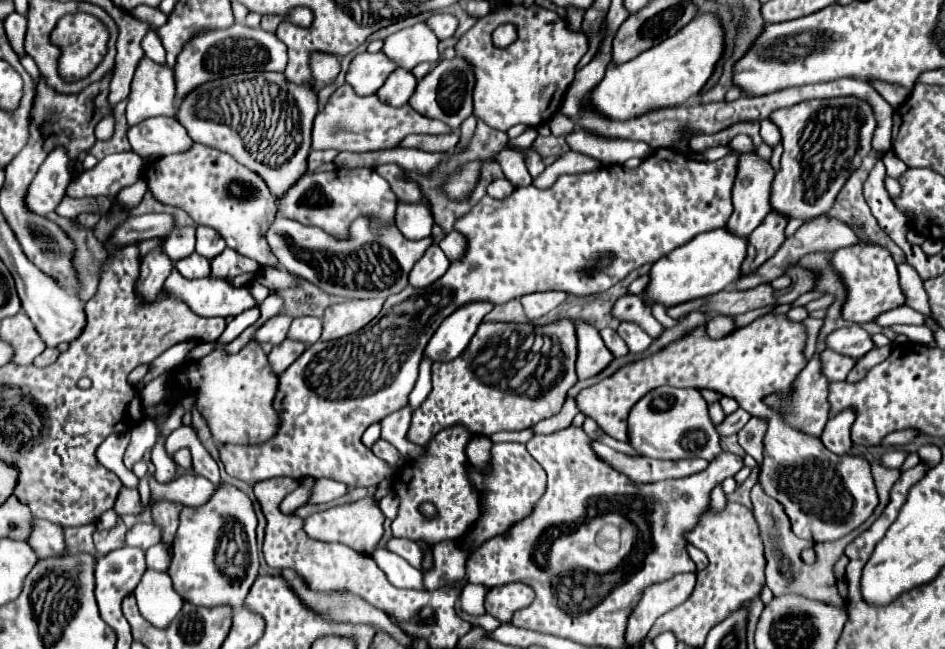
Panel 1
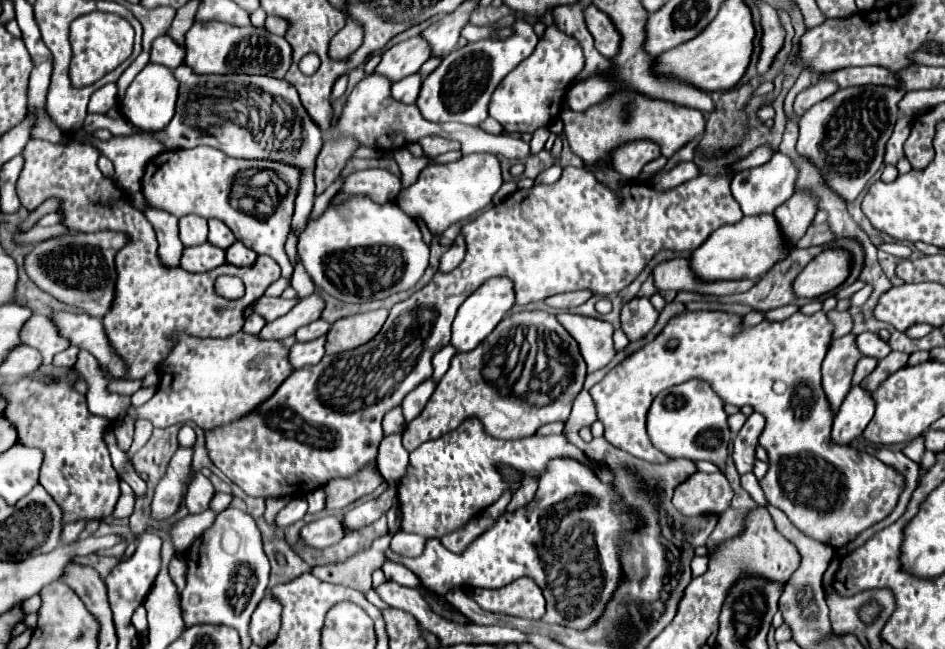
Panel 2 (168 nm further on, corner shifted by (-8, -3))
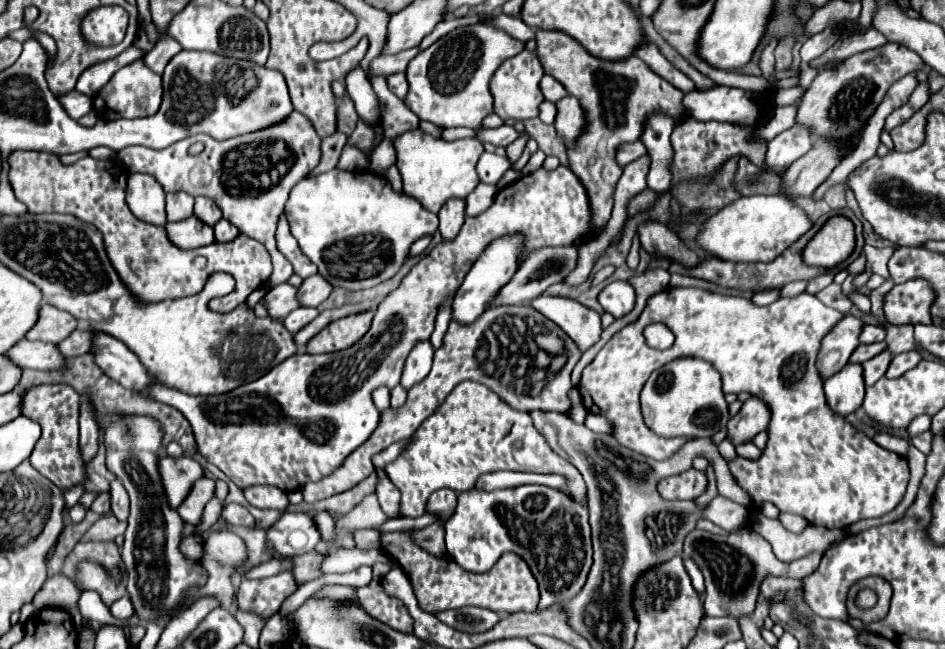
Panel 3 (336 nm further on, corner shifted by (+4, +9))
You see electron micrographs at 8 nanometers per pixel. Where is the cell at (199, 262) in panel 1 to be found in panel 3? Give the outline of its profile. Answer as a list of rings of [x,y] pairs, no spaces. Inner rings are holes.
[[[190,216],[188,220],[180,220],[174,224],[166,224],[166,234],[168,238],[172,238],[172,244],[184,250],[200,248],[204,244],[214,242],[214,230],[208,224],[200,222],[196,216]]]

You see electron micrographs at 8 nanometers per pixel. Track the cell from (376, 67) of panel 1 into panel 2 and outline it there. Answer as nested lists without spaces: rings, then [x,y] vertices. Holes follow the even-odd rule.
[[[414,36],[406,42],[388,48],[382,54],[382,62],[378,64],[376,72],[390,78],[392,82],[398,82],[408,74],[416,74],[430,56],[432,48],[428,46],[428,42],[420,36]]]

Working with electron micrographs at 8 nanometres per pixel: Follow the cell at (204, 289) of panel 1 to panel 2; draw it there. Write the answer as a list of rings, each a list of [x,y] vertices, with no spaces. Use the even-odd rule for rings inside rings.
[[[262,296],[254,304],[254,312],[260,314],[262,318],[266,318],[270,322],[270,320],[276,320],[276,318],[288,314],[292,310],[292,306],[296,306],[296,302],[298,300],[284,300],[284,298],[268,298],[268,296]]]

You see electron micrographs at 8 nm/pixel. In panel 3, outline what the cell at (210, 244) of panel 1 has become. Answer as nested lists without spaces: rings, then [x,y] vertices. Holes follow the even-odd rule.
[[[198,196],[196,204],[194,204],[194,216],[200,218],[204,224],[214,226],[222,218],[222,212],[220,212],[220,208],[210,198]]]

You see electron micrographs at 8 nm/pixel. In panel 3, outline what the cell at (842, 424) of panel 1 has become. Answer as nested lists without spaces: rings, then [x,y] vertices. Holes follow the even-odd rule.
[[[848,364],[838,374],[824,380],[828,406],[838,416],[848,416],[862,406],[864,378],[860,364]]]

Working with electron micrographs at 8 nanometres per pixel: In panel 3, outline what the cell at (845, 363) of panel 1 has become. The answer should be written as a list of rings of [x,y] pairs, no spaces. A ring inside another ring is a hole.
[[[876,342],[876,344],[860,344],[860,346],[852,352],[850,362],[852,362],[852,364],[854,364],[854,362],[862,364],[862,362],[866,362],[868,358],[876,356],[878,352],[882,352],[884,348],[886,348],[886,342]]]

